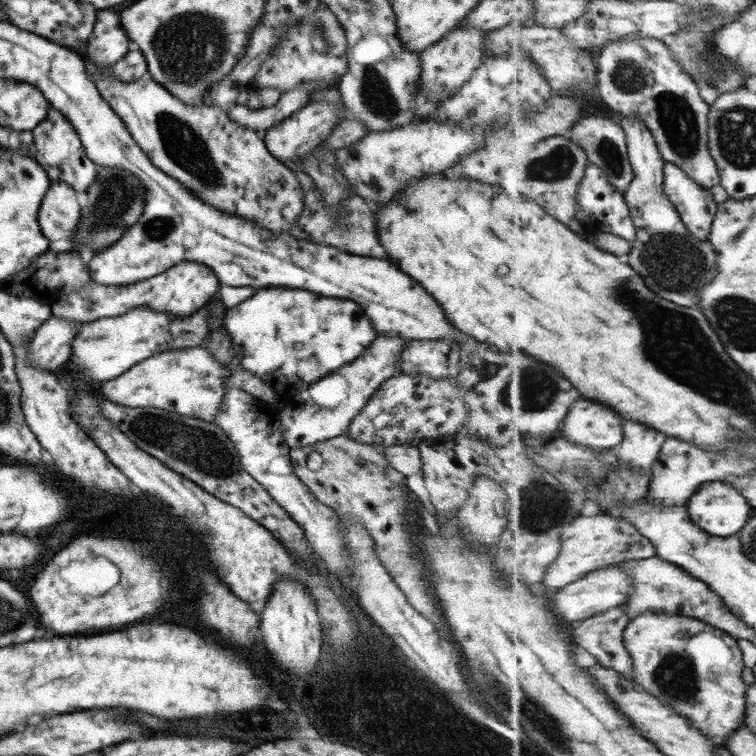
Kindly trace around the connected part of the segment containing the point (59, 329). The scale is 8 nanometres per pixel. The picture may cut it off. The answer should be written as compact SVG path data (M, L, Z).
M50 315L29 341L26 364L55 373L69 358L71 340L75 340L79 325L77 320Z

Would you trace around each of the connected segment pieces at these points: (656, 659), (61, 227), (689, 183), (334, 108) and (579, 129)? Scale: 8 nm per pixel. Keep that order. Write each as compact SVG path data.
M649 610L630 621L624 641L634 662L634 675L631 679L659 700L665 701L671 708L677 709L683 716L693 720L698 728L708 736L713 736L720 746L724 746L726 739L744 725L746 696L750 687L743 676L746 667L744 655L738 639L732 634L699 620L698 617Z
M60 180L47 187L37 211L41 234L49 244L69 244L79 222L80 208L75 191Z
M672 162L665 166L665 187L691 234L700 241L708 240L719 211L719 204L709 189Z
M340 100L340 105L329 105L324 101L308 102L301 108L290 113L287 118L271 125L265 131L262 141L268 149L268 154L279 160L291 160L300 158L318 146L322 140L331 134L332 128L341 119L347 118L346 110Z
M605 116L581 118L569 132L569 137L572 141L582 145L589 156L590 163L600 166L610 177L611 184L614 184L618 191L625 195L630 184L634 182L635 173L628 155L626 132L622 125Z

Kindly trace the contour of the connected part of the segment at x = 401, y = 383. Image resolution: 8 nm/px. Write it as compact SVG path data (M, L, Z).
M421 372L399 373L397 376L384 380L365 401L363 408L349 423L348 437L357 442L381 447L393 446L394 444L416 447L425 439L453 434L466 423L465 412L467 412L467 408L463 406L459 392L460 388L456 384L456 377L436 380L436 378Z

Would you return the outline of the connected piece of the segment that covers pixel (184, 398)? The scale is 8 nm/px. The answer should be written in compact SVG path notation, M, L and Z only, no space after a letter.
M201 347L183 348L154 354L131 366L127 372L114 379L98 381L95 385L99 394L129 408L158 408L175 412L181 416L213 423L226 391L224 377L230 375Z

